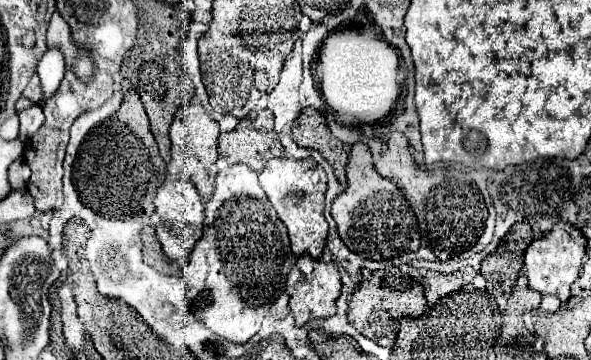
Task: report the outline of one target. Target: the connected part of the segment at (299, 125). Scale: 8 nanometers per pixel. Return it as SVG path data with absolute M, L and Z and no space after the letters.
M306 108L300 112L300 116L292 124L292 140L302 146L302 148L314 148L318 150L334 168L334 174L338 180L344 184L346 182L346 160L348 154L346 150L336 150L342 148L340 142L330 134L326 126L326 118L322 112L316 108Z

